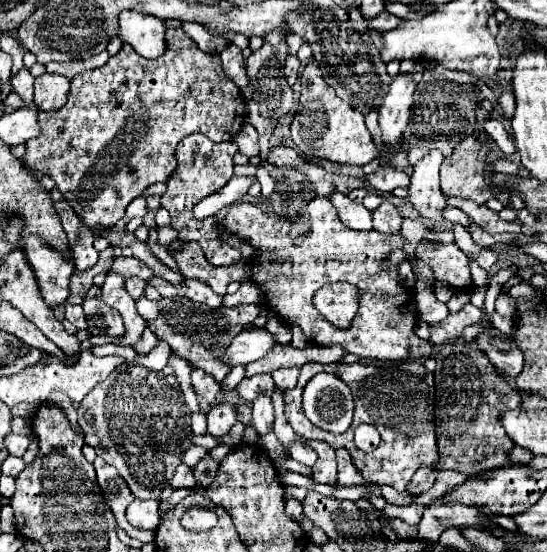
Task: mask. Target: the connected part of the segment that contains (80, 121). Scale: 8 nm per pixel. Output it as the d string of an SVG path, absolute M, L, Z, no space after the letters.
M167 33L167 51L159 57L159 59L143 59L138 55L134 49L127 43L121 47L120 51L109 58L107 61L107 67L99 67L99 69L93 69L93 71L83 71L79 75L75 75L71 79L71 89L69 89L69 97L67 97L67 103L59 109L59 111L47 111L47 113L39 113L39 127L41 127L41 133L39 137L31 139L31 143L27 143L27 151L25 151L25 167L35 173L35 175L47 175L51 177L55 183L57 183L57 189L59 193L63 195L63 199L81 215L81 219L85 223L89 223L89 227L93 229L97 223L105 229L113 227L119 219L123 219L125 215L125 207L143 193L143 189L151 187L153 183L157 181L167 181L175 167L177 167L177 157L175 157L175 149L179 145L179 141L191 133L203 133L207 135L211 141L233 141L237 131L241 131L243 123L245 123L245 101L241 97L241 91L237 89L237 85L233 85L231 81L227 81L227 77L223 75L223 69L221 69L221 59L219 55L209 55L205 51L201 51L195 43L189 43L189 37L183 33L183 41L177 39L175 33Z

